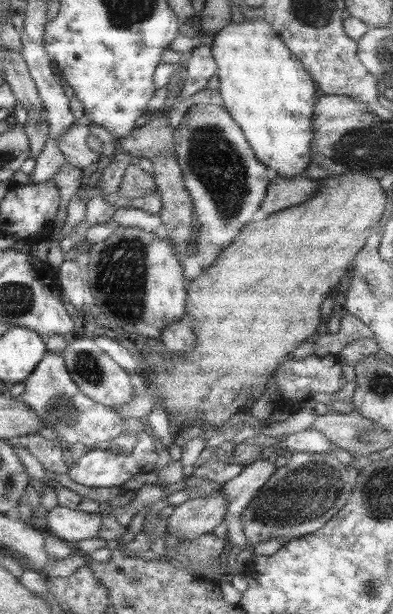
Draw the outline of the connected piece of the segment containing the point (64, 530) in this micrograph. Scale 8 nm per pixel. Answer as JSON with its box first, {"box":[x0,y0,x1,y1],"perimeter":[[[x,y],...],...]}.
{"box":[46,507,102,543],"perimeter":[[[54,507],[46,517],[46,532],[68,543],[96,538],[102,529],[102,517],[96,513]]]}

